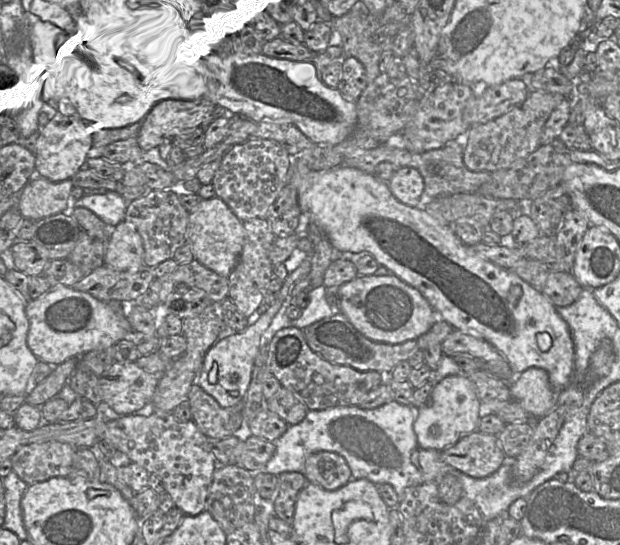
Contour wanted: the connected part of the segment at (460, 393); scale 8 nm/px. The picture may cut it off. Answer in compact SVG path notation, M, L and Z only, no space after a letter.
M465 374L445 377L434 386L429 401L415 409L414 431L417 442L424 449L441 452L476 431L482 416L482 405L470 378Z

